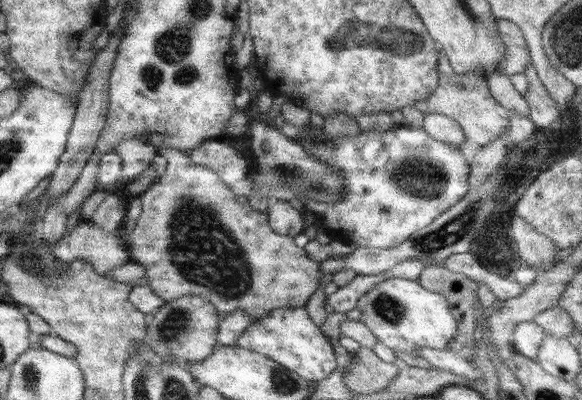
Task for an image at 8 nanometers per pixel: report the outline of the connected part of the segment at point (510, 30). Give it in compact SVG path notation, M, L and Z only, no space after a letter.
M497 20L500 34L506 47L506 57L500 61L498 71L511 76L515 73L522 73L526 65L531 63L530 52L522 31L518 25L510 20Z

